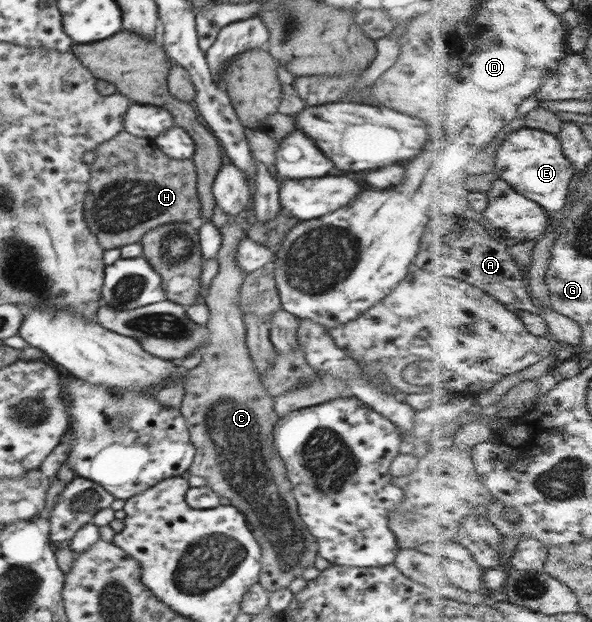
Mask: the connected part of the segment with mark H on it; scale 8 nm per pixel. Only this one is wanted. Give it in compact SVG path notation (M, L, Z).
M125 130L103 142L94 152L97 157L90 165L92 179L84 199L84 216L91 233L96 235L104 250L137 243L145 233L160 225L189 222L200 217L202 203L196 188L197 167L191 159L173 159L158 148L153 138L137 137Z

